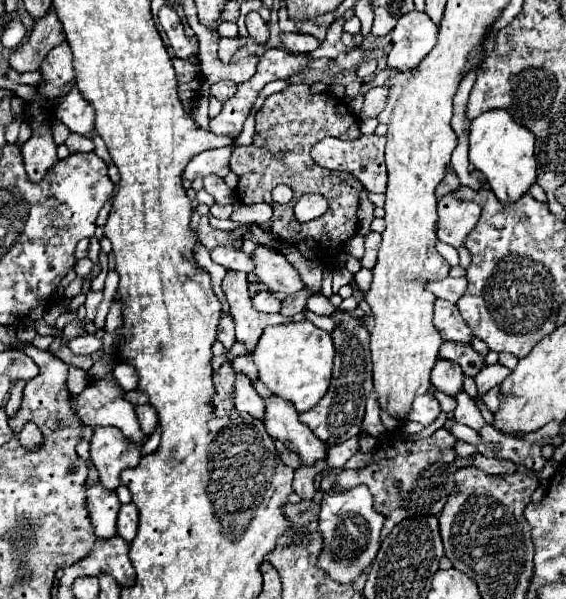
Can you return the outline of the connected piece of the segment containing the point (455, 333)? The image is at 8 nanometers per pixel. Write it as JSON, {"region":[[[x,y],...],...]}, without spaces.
{"region":[[[445,299],[435,301],[433,323],[441,331],[441,337],[445,341],[459,341],[459,343],[469,343],[471,341],[471,331],[465,325],[459,309]]]}

